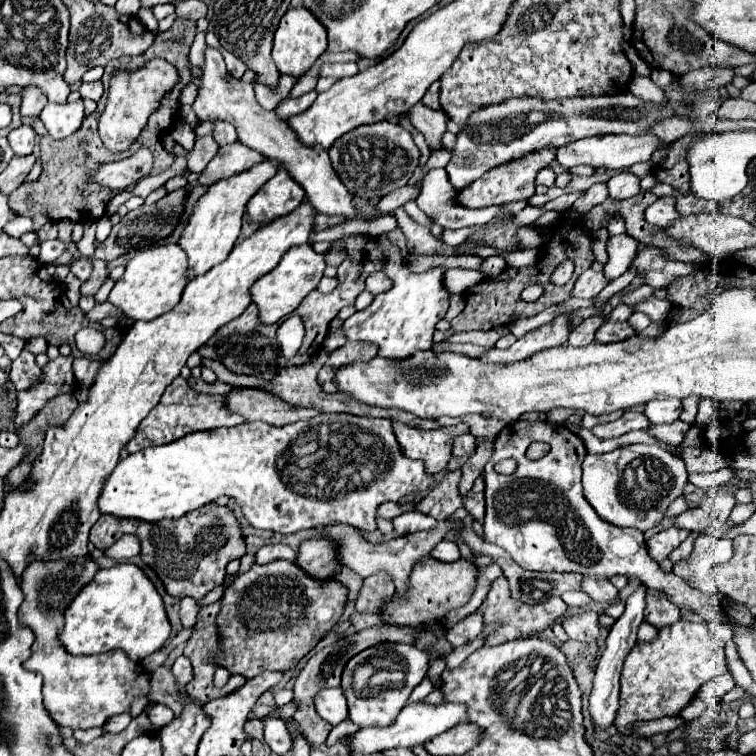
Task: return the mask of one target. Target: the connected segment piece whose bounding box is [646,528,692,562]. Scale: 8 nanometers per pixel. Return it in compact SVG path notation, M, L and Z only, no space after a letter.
M668 528L668 530L662 530L658 534L654 534L652 538L648 538L646 542L646 548L648 548L648 554L656 560L656 562L662 562L670 556L670 552L674 548L678 548L692 532L690 530L680 530L680 528Z

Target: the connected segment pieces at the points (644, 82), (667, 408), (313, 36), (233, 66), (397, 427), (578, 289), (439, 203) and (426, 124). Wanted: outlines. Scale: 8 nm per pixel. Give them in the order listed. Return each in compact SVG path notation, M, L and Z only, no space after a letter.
M636 76L632 82L632 92L634 96L652 102L652 104L660 104L660 102L668 102L668 98L664 96L662 88L658 88L650 76Z
M664 398L664 400L654 400L646 404L646 418L652 424L666 424L666 422L674 422L678 420L682 412L682 400L678 398Z
M290 8L274 34L274 48L272 48L272 58L280 74L288 74L294 78L300 78L304 72L310 70L310 66L316 62L316 58L326 50L326 28L316 22L316 18L306 10L306 8Z
M222 48L222 56L224 56L224 60L226 60L226 68L228 68L228 72L230 72L234 78L242 78L244 72L248 72L248 66L246 66L238 56L230 54L230 52L224 50L224 48Z
M394 422L394 434L402 452L408 458L424 460L426 470L432 474L446 470L448 462L452 460L452 442L458 434L470 432L468 424L460 422L456 426L442 426L436 430L420 430L412 428L404 422Z
M586 270L580 274L580 278L576 280L576 286L572 290L572 296L578 298L594 298L606 284L610 284L610 280L604 276L604 272L596 272L596 270Z
M426 170L424 180L422 180L422 188L420 188L420 196L416 198L416 204L422 212L426 212L442 228L464 228L464 226L474 226L474 224L486 224L498 212L516 214L525 208L529 202L520 200L518 202L506 202L506 204L500 204L500 206L488 206L488 208L466 208L466 206L456 202L456 190L448 182L448 174L444 170Z
M422 102L416 104L410 112L408 118L412 120L412 124L430 140L432 146L438 146L444 132L446 132L446 114L442 110L430 110L428 106L424 106Z

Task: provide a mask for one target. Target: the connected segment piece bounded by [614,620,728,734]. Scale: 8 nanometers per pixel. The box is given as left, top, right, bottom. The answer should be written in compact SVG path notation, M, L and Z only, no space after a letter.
M680 620L676 626L662 628L654 642L636 644L622 668L620 710L614 720L616 728L622 734L630 734L630 726L638 720L676 716L706 680L720 676L716 668L728 670L724 656L726 644L720 642L720 638L714 638L708 632L704 622Z

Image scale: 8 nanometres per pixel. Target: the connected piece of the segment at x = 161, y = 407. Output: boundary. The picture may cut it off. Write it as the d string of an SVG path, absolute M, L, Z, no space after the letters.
M178 376L174 378L174 382L166 388L166 392L162 394L162 400L158 402L158 406L142 420L142 426L138 426L136 436L126 444L126 450L130 454L146 448L146 446L156 446L156 444L170 444L190 432L198 432L198 430L212 430L212 428L220 428L220 426L238 426L246 420L242 420L242 416L230 414L224 406L224 398L222 396L212 396L212 394L198 394L194 392L188 382Z

